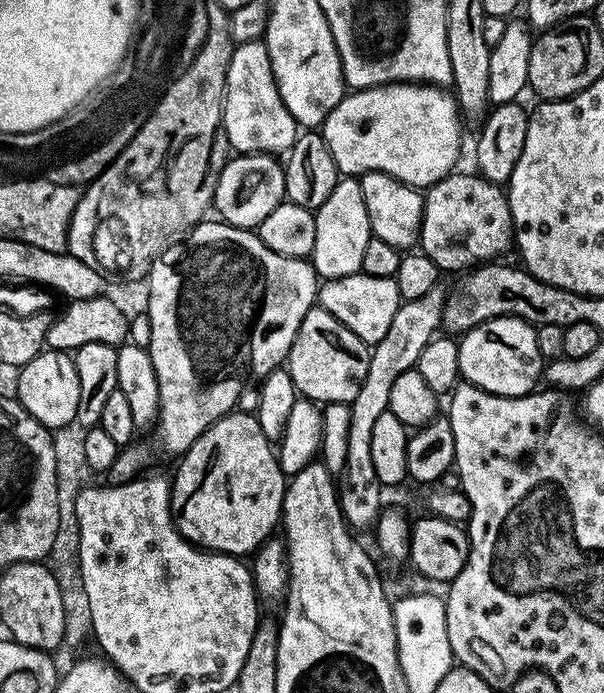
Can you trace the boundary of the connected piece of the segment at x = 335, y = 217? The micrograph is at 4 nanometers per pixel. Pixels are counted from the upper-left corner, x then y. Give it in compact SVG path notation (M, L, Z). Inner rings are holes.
M337 179L330 198L315 209L314 250L310 257L311 271L324 280L333 280L343 276L352 276L360 271L362 253L366 251L366 242L374 239L374 225L366 214L366 202L362 202L362 186L359 179Z

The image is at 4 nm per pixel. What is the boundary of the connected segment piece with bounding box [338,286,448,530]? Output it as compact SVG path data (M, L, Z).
M437 286L427 294L422 294L422 298L403 301L398 314L394 314L394 322L390 322L390 330L386 330L386 338L382 338L382 342L371 345L362 390L358 390L358 394L348 405L350 434L346 442L344 471L338 480L340 512L349 529L371 529L376 519L380 517L382 485L378 474L374 474L374 462L370 459L370 441L374 435L374 425L377 424L378 417L388 411L390 389L394 386L394 382L404 371L416 367L422 350L426 350L428 343L441 331L441 320L447 298L448 292L443 287Z

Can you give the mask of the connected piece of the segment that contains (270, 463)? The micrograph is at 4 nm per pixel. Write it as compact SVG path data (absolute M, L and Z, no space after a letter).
M240 410L229 412L227 416L221 417L220 420L210 425L209 428L197 438L194 444L190 446L187 452L179 457L178 462L180 462L180 465L176 468L176 477L173 475L170 480L170 487L172 489L172 521L176 523L177 530L180 531L189 542L205 550L227 552L230 556L244 558L249 554L255 553L256 549L275 533L272 532L275 528L277 531L284 510L286 477L284 471L280 468L277 453L274 451L273 445L266 438L266 434L262 434L262 426L256 421L255 415L248 413L247 416L246 413L240 412Z

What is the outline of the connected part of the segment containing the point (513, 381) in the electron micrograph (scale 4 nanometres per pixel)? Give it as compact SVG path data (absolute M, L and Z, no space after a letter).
M500 316L483 321L463 333L458 340L461 377L475 388L499 396L526 396L537 387L546 361L538 350L536 328L517 316Z

